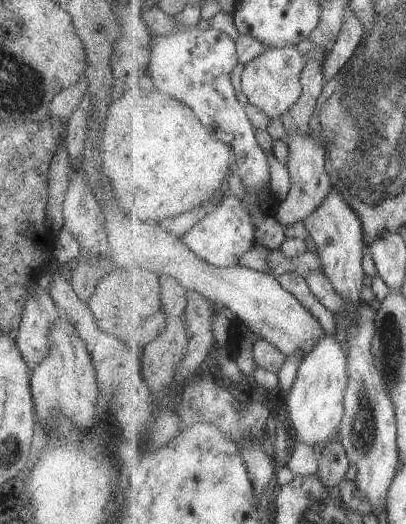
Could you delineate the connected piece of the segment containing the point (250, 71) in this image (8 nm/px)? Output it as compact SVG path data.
M300 46L269 47L258 59L245 66L241 76L241 92L248 97L248 102L261 109L270 121L282 118L302 97L301 74L306 64Z

